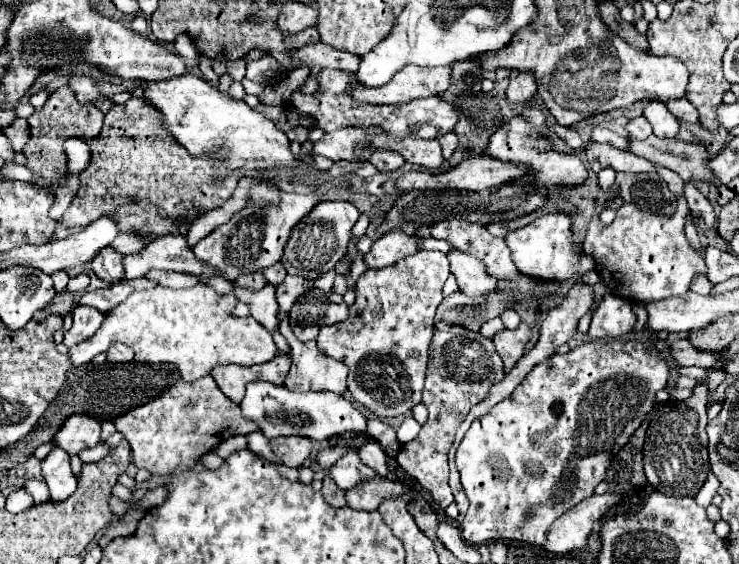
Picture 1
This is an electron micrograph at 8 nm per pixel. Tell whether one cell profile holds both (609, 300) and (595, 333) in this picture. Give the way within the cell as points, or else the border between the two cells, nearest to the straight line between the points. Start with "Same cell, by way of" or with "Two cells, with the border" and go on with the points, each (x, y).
Same cell, by way of (595, 327)

